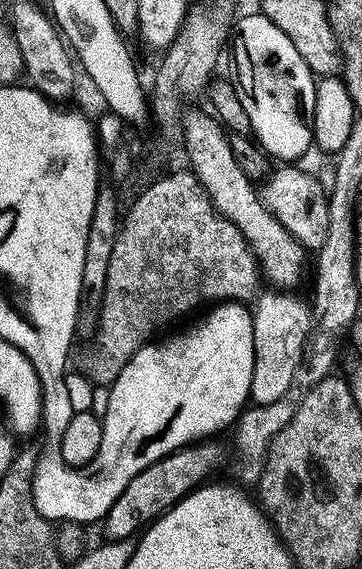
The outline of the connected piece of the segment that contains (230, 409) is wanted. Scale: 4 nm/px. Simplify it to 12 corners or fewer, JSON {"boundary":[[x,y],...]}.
{"boundary":[[225,301],[112,383],[96,459],[39,447],[52,524],[104,520],[150,464],[233,425],[252,310]]}

